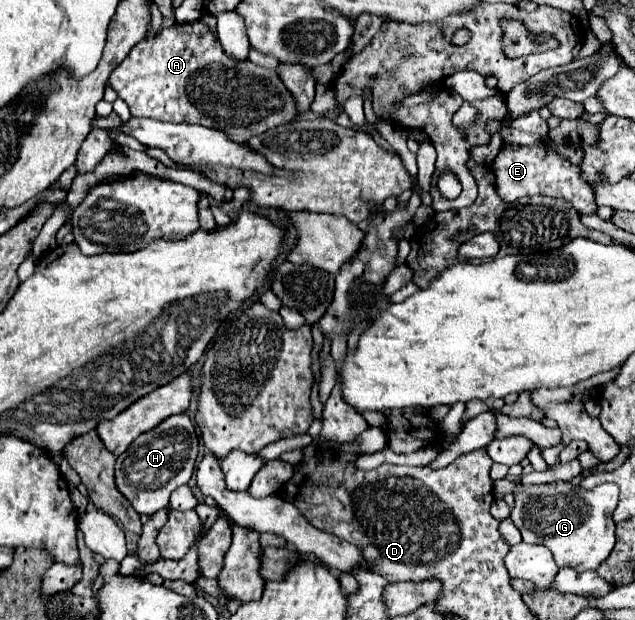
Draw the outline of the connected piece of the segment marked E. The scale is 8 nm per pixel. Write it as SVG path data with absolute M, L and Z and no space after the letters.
M503 146L493 162L493 172L497 178L497 192L505 202L515 202L521 196L535 196L535 194L543 194L543 196L551 196L551 198L565 198L569 200L577 212L581 214L593 214L597 212L597 202L595 202L595 194L593 188L589 184L585 184L579 178L579 168L569 164L567 160L561 160L561 156L557 156L555 150L551 150L549 146L545 146L547 154L541 154L543 146L521 146L517 150Z

